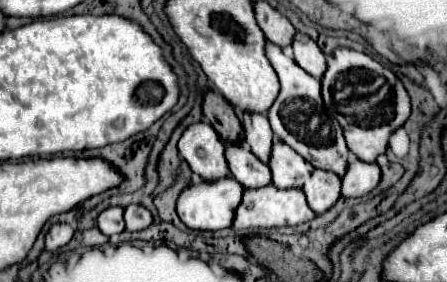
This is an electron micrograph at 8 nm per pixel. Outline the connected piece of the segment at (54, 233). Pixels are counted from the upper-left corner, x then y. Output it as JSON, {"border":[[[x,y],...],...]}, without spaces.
{"border":[[[54,223],[48,233],[44,235],[44,247],[48,251],[56,251],[58,247],[66,245],[74,235],[74,229],[68,223]]]}

